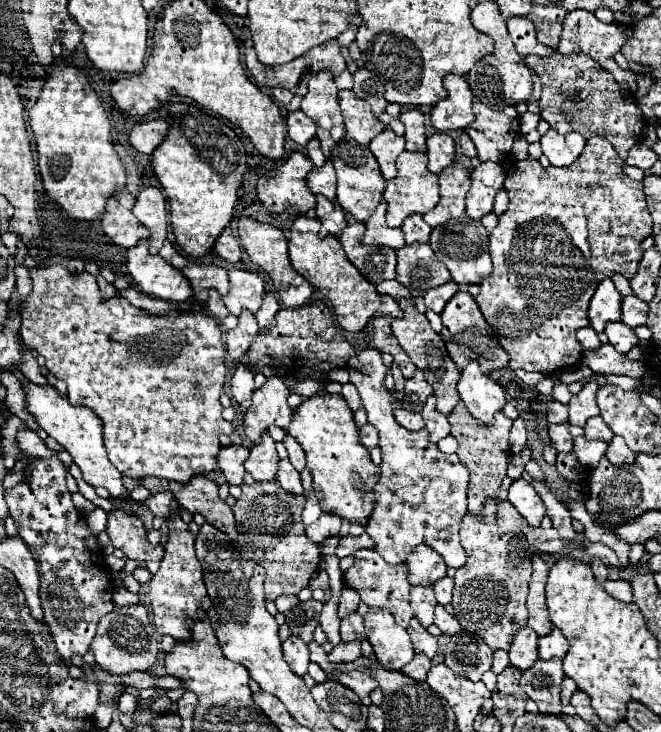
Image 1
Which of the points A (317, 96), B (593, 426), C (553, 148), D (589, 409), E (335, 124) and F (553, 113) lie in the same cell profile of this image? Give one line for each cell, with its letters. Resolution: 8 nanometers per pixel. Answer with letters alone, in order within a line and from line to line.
A E
B
C
D
F

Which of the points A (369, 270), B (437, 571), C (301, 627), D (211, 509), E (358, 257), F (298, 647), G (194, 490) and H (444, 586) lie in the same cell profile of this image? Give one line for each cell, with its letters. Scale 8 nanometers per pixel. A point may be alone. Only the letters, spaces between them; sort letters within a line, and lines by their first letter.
A E
B
C
D G
F
H

